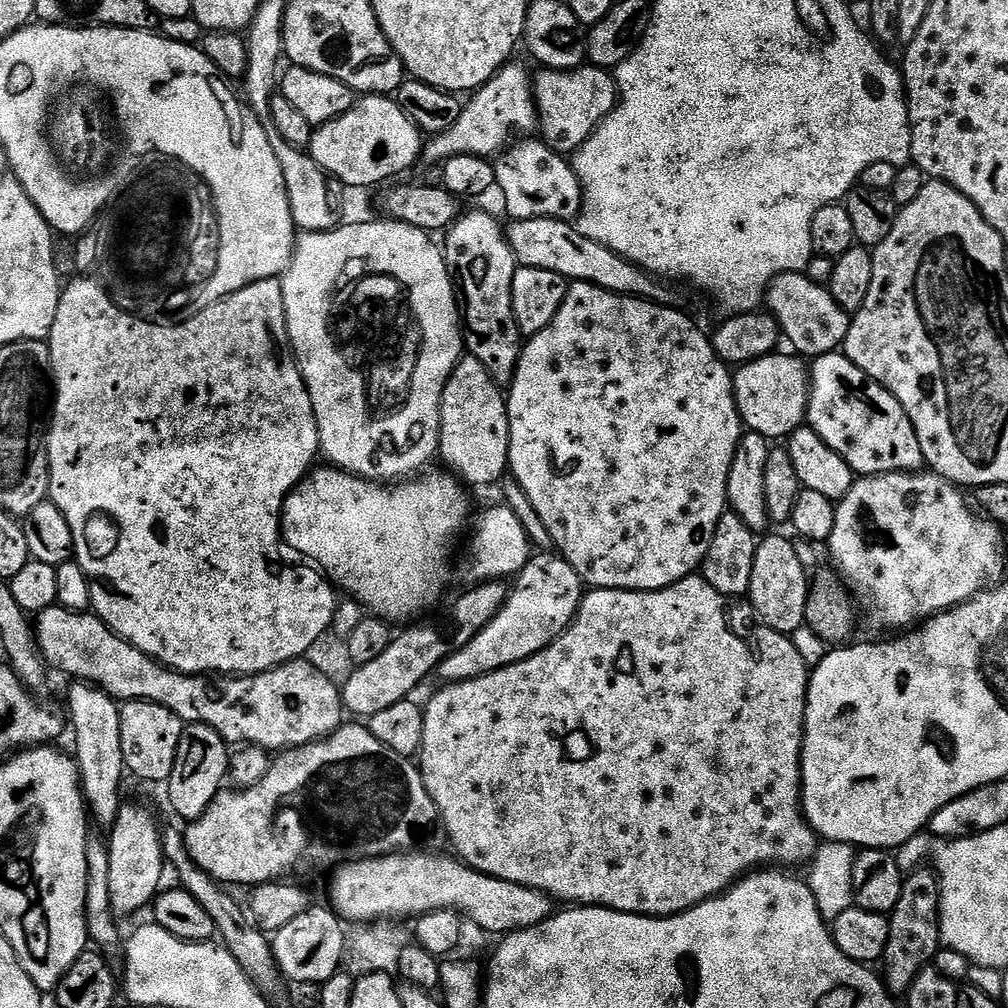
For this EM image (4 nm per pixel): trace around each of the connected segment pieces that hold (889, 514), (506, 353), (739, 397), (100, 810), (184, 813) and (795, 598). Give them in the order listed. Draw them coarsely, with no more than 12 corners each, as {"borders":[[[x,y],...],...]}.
{"borders":[[[928,470],[857,479],[831,567],[908,630],[1003,581],[1001,525]],[[465,211],[442,251],[467,355],[511,385],[522,337],[505,229]],[[773,354],[734,372],[743,427],[772,442],[808,414],[809,369]],[[76,682],[66,716],[93,821],[111,826],[126,777],[120,704]],[[189,724],[166,782],[168,804],[197,820],[226,784],[226,741]],[[784,536],[757,543],[747,599],[760,623],[806,624],[810,576]]]}

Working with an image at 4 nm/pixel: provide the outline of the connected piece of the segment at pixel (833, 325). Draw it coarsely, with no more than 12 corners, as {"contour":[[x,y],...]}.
{"contour":[[804,272],[775,276],[766,308],[804,358],[837,351],[849,313]]}

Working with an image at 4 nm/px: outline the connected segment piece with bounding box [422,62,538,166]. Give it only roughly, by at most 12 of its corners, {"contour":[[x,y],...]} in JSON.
{"contour":[[509,62],[423,145],[426,161],[495,157],[537,127],[530,72]]}

